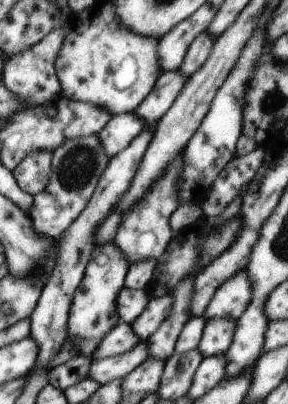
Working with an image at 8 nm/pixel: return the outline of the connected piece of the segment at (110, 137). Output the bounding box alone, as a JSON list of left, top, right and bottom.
[97,112,145,159]

